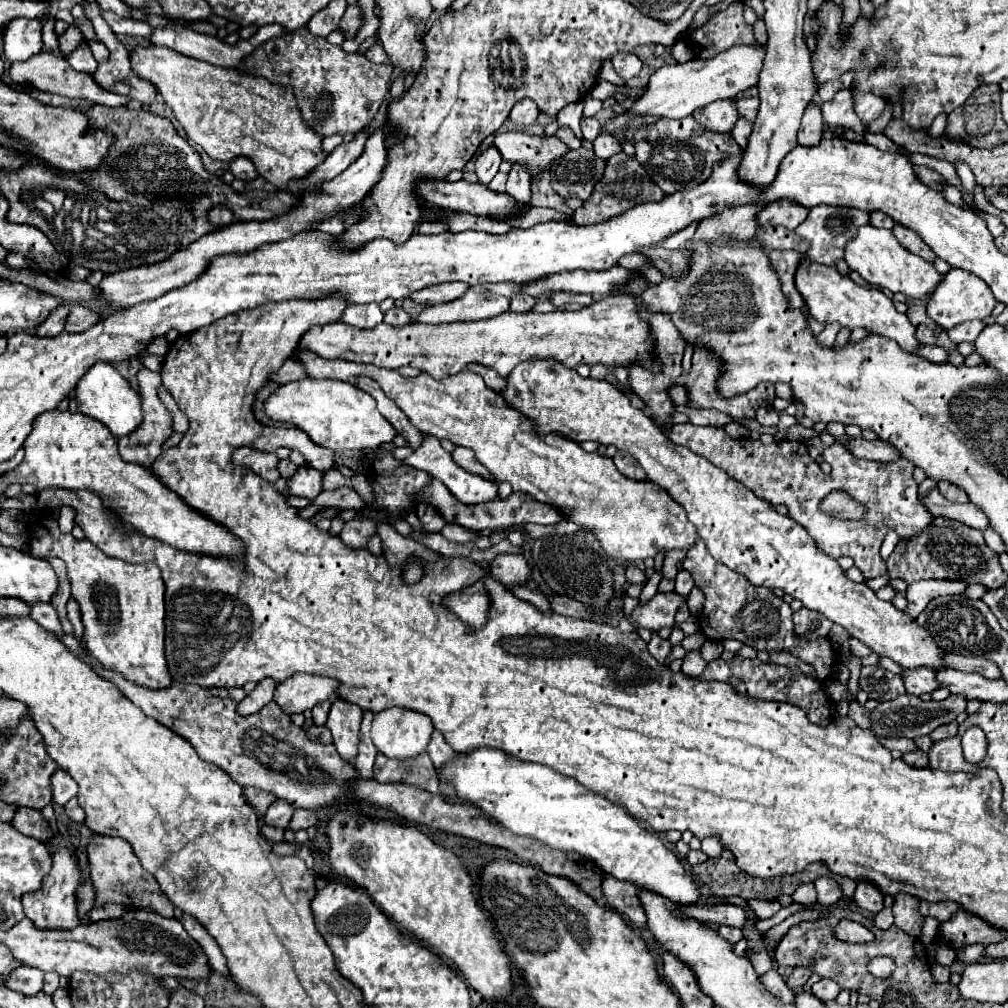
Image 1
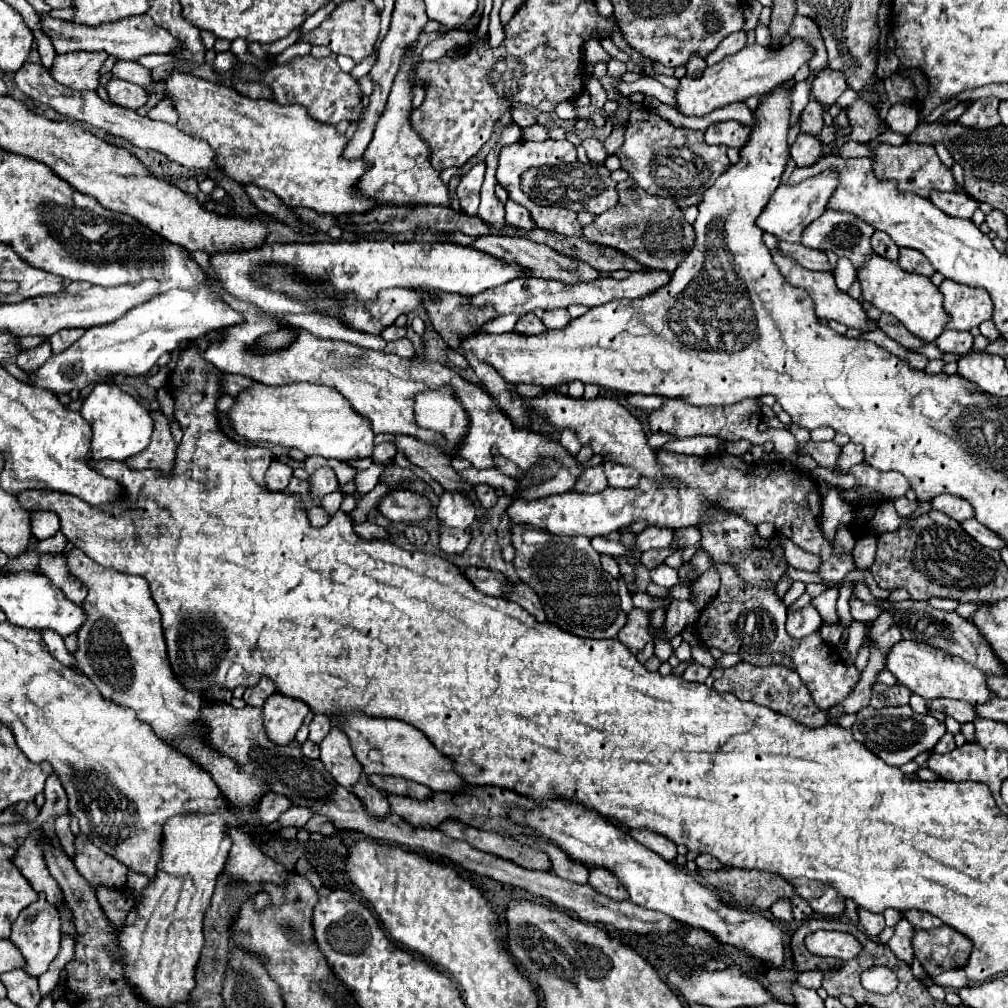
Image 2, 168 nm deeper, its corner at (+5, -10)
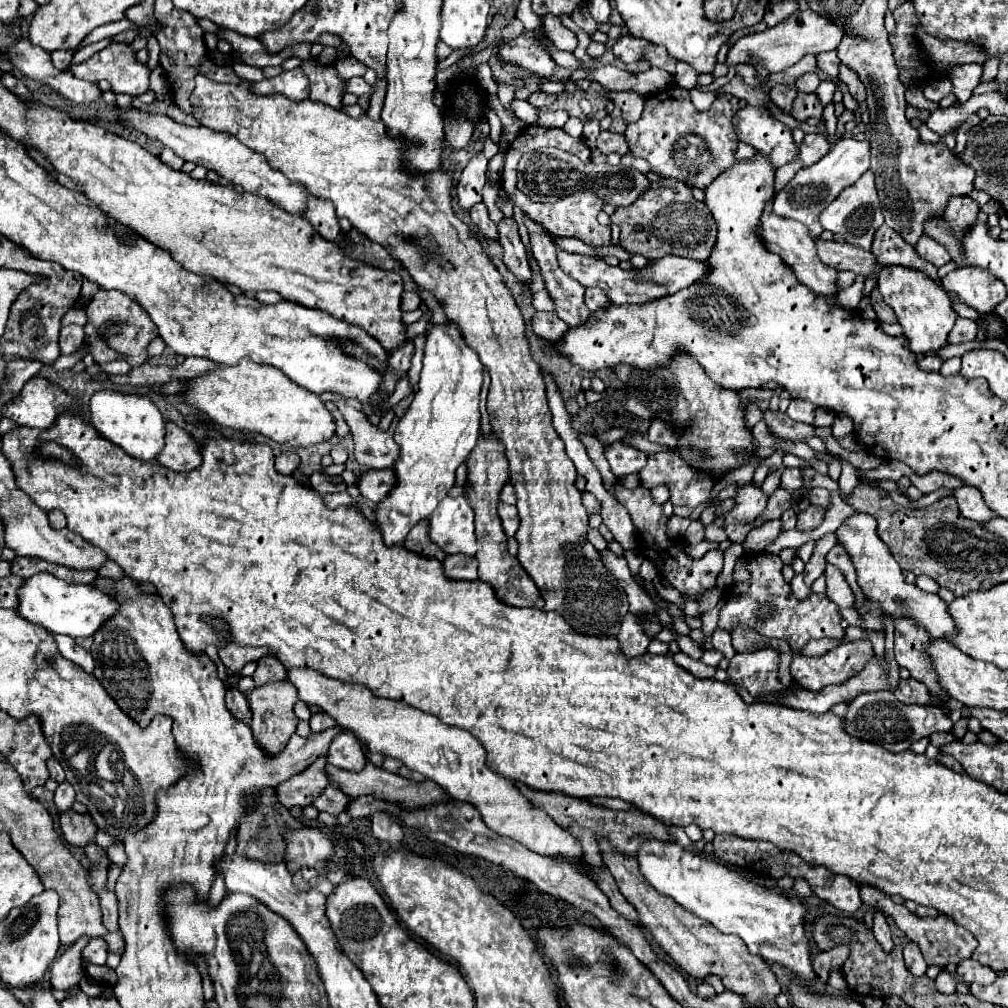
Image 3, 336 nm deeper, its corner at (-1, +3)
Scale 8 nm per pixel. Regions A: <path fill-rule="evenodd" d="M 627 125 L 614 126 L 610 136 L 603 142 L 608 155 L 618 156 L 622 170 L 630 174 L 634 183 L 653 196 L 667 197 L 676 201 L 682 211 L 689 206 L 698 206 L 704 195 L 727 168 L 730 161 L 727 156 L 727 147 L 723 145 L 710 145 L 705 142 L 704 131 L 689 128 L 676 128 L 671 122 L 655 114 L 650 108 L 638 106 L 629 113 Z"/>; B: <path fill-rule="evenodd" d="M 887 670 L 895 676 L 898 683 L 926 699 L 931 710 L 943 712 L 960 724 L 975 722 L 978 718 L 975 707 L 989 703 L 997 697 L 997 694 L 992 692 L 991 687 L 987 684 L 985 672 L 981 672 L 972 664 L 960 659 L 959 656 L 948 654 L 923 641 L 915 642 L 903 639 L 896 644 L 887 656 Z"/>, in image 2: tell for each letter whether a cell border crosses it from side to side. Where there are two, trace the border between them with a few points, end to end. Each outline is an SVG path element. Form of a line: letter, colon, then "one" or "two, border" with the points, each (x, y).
A: two, border (626, 126), (623, 141), (615, 150), (615, 153)
B: two, border (928, 701), (932, 698), (953, 698), (960, 699), (974, 707)

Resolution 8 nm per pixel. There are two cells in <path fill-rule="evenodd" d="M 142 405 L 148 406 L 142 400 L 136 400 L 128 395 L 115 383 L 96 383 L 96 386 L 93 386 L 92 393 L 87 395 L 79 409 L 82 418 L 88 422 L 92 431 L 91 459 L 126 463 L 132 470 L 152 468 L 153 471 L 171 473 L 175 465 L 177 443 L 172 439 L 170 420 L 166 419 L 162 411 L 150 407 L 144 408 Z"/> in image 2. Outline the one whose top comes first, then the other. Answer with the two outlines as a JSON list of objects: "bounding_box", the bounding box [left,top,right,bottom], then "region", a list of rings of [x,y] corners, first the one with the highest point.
[{"bounding_box":[79,383,154,463],"region":[[[96,383],[93,386],[92,393],[87,395],[79,409],[92,431],[91,459],[125,463],[148,448],[154,421],[151,418],[152,408],[144,408],[142,405],[148,406],[142,400],[128,395],[115,383]]]},{"bounding_box":[125,409,177,473],"region":[[[152,409],[151,418],[153,418],[154,426],[150,444],[143,452],[137,456],[132,456],[131,459],[125,461],[126,465],[132,470],[146,470],[152,468],[153,471],[161,471],[171,473],[174,468],[177,443],[172,439],[170,430],[170,420],[166,419],[164,413],[158,409]]]}]

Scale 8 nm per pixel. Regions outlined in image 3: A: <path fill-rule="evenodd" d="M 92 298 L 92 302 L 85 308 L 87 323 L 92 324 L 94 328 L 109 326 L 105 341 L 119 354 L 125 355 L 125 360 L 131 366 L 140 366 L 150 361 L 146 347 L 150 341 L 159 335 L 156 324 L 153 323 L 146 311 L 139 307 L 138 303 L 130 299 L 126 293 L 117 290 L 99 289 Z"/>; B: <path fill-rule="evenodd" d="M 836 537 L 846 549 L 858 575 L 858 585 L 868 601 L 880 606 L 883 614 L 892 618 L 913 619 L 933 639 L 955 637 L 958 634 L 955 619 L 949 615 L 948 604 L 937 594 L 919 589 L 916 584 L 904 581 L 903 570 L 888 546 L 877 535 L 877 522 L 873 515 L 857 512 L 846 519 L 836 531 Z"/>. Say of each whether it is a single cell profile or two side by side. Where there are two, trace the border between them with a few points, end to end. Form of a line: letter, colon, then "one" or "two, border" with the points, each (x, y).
A: one
B: one

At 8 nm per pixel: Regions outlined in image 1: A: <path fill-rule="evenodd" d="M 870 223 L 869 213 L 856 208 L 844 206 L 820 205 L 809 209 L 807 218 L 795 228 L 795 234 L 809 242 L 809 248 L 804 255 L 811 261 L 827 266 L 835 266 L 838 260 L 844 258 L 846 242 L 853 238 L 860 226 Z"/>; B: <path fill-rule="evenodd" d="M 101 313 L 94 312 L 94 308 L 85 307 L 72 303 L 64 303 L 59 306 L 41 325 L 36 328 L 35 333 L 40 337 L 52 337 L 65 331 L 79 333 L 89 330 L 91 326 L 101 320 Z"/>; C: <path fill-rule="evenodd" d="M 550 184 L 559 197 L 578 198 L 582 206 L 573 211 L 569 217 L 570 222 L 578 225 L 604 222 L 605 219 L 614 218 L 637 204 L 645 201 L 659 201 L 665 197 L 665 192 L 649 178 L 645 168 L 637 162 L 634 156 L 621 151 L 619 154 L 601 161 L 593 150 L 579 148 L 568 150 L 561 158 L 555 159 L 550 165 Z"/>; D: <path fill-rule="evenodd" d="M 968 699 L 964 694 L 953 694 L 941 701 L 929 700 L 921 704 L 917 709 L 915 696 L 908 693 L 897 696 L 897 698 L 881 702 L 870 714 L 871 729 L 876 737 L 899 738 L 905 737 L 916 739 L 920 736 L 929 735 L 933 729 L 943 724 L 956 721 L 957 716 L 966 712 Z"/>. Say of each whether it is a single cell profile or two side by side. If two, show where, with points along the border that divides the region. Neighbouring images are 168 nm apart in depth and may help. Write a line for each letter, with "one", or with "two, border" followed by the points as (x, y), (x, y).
A: one
B: two, border (72, 304), (64, 321), (64, 330)
C: two, border (606, 161), (599, 179), (593, 185), (591, 193), (582, 201)
D: one

